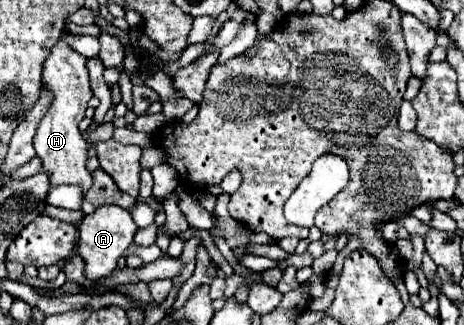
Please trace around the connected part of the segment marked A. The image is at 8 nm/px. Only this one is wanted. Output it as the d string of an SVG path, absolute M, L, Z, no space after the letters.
M116 205L98 207L92 215L86 215L78 225L78 255L84 259L84 275L86 279L100 279L116 269L116 261L124 255L128 245L132 243L138 225L132 215Z

